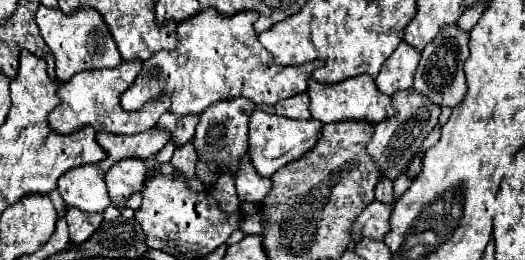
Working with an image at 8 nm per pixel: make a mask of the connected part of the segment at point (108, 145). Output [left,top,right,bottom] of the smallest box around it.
[96,128,170,172]

